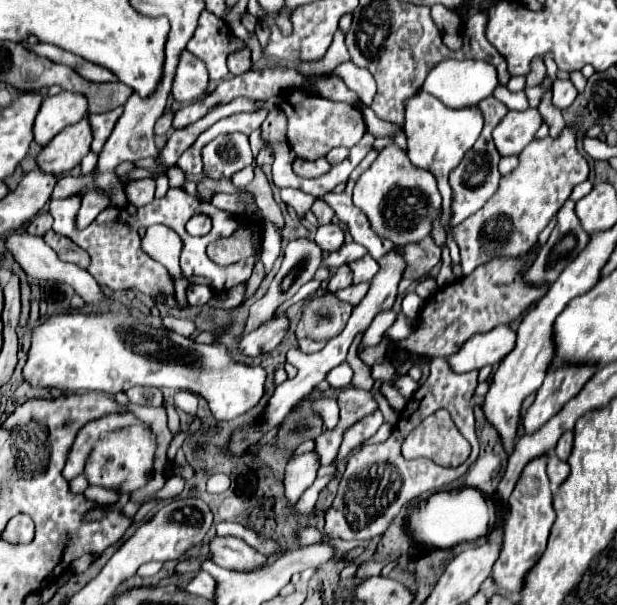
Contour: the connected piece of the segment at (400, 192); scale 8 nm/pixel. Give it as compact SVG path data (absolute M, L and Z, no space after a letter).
M391 144L385 146L369 170L359 176L353 190L353 202L369 218L371 228L379 238L391 240L395 246L403 246L431 236L433 222L439 218L441 194L437 178L429 170L411 166L407 152Z

